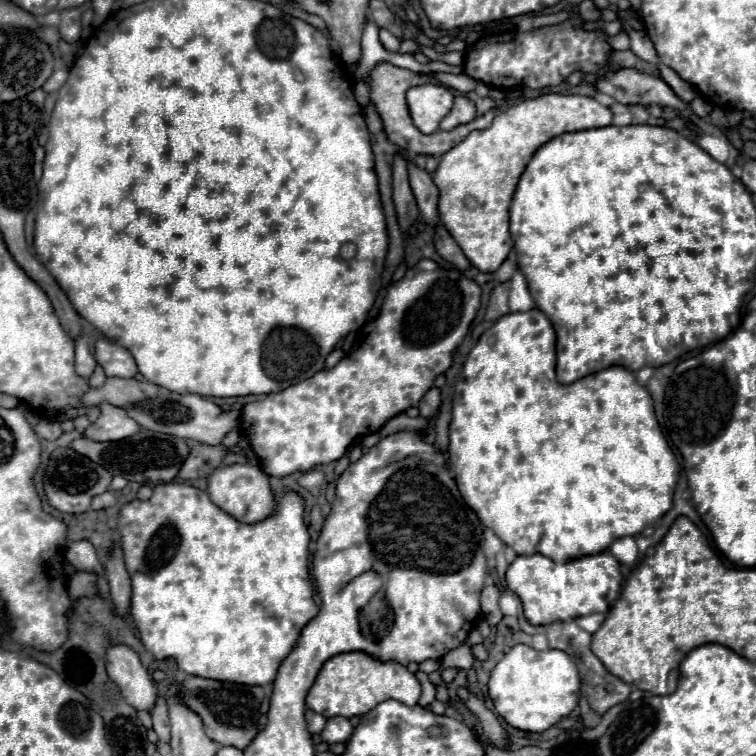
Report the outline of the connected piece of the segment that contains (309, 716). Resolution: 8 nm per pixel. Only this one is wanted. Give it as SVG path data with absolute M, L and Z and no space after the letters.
M306 710L306 722L308 722L308 730L312 734L320 734L322 728L326 726L326 718L316 714L316 712L312 712L312 710Z

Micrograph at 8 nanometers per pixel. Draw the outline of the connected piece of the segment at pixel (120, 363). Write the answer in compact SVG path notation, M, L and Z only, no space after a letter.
M106 338L96 340L94 358L104 368L106 376L110 376L110 378L112 376L116 376L116 378L134 378L134 374L138 372L136 362L132 360L132 354L126 348L118 346L118 344L114 344Z

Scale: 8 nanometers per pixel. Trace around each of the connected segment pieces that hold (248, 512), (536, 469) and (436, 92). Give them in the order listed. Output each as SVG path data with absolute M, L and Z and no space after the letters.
M232 464L212 472L212 476L208 478L208 496L220 510L224 510L226 514L230 514L232 518L244 524L262 522L276 508L276 500L268 484L268 476L262 472L262 468L252 464Z
M538 308L510 312L480 336L455 386L449 468L456 474L464 502L510 546L506 548L508 562L518 554L544 554L566 562L582 554L604 552L614 538L640 534L672 506L678 464L654 416L648 390L622 366L610 366L570 386L560 386L554 364L556 334L546 314Z
M424 84L414 86L406 92L408 110L414 126L422 134L432 134L438 130L440 120L450 112L454 94L442 84Z

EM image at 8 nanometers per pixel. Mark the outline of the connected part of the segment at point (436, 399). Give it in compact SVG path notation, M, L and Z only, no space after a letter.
M430 388L426 394L424 394L424 400L420 400L420 416L426 418L426 420L434 420L438 410L440 410L440 390L438 388Z

